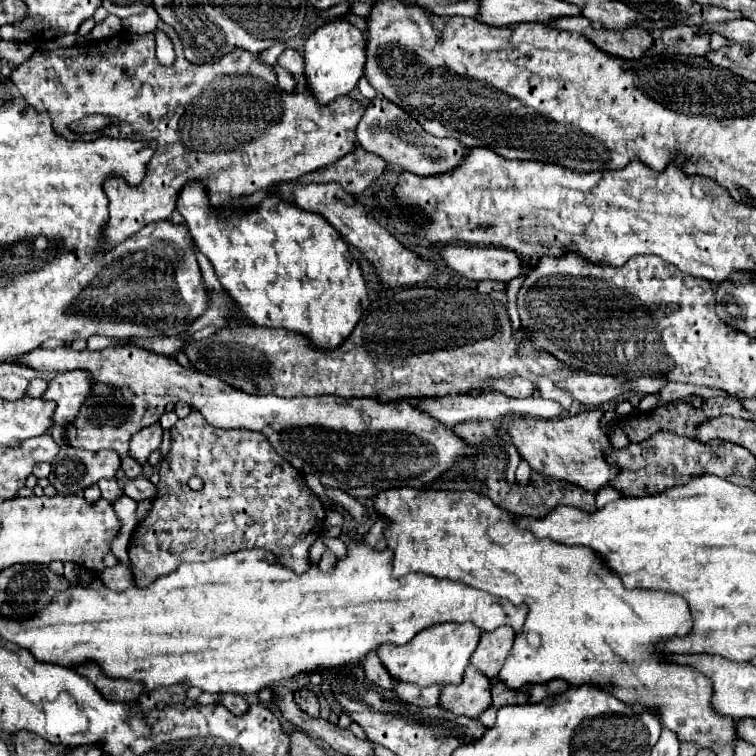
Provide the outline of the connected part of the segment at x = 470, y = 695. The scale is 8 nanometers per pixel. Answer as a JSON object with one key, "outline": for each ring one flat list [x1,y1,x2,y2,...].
{"outline":[[468,666,460,684,446,684,442,688,440,704,454,714,478,718,480,712,484,712,484,708,488,708,492,702,490,688,492,682,480,670]]}

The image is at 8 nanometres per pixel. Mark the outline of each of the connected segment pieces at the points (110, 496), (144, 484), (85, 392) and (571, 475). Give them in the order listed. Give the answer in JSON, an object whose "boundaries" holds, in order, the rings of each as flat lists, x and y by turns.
{"boundaries":[[[116,478,100,480,100,482,98,482,98,486,100,486,100,490,102,490,102,496,104,496,106,500,110,500,110,502,114,502,114,500,122,494,122,490,120,490,120,486,118,486]],[[142,476,128,480,124,486,124,494,134,500,152,500,152,498,156,498,156,492,158,492,158,488]],[[72,370,72,372,58,374,54,378,54,382,48,384,48,388,42,396,44,400,56,402,54,422,70,424,72,420,76,420,80,414,80,408,90,398,94,384,96,384,96,380,92,380,92,372]],[[588,410,574,416,550,420,512,414,508,424,508,436,516,446,520,458,526,460,534,472,572,482,596,494,618,474,618,468,604,460,604,450,610,446,610,442,606,432,600,428,600,418,602,410]]]}

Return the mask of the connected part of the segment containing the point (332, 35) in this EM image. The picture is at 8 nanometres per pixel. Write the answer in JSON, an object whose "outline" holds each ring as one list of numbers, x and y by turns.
{"outline":[[334,18,324,26,316,28,304,42,304,72,308,88,320,104,328,104,338,96,348,94,356,88,364,74,366,64,366,38,364,34,344,18]]}

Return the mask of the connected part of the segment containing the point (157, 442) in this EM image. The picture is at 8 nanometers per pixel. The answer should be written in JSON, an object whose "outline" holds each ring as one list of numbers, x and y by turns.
{"outline":[[152,424,152,426,136,432,136,436,132,436,132,440,130,440,130,456,136,462,144,464,152,452,160,450,162,434,164,434,164,430,160,428,160,424]]}

